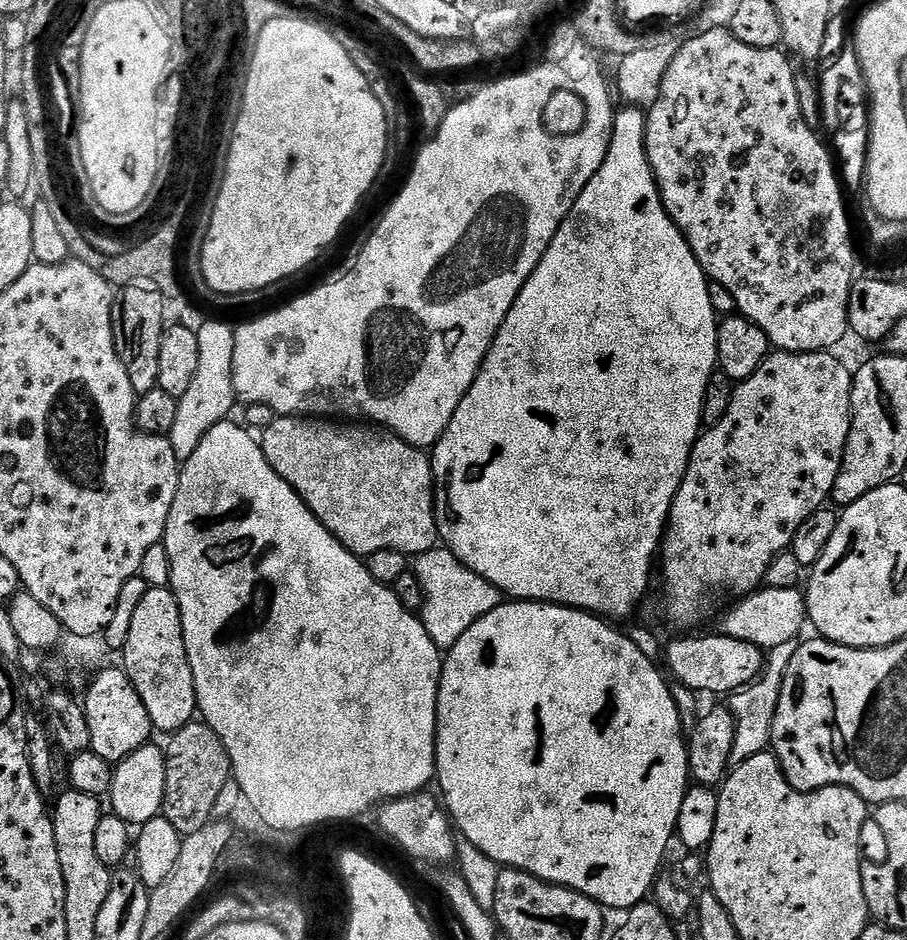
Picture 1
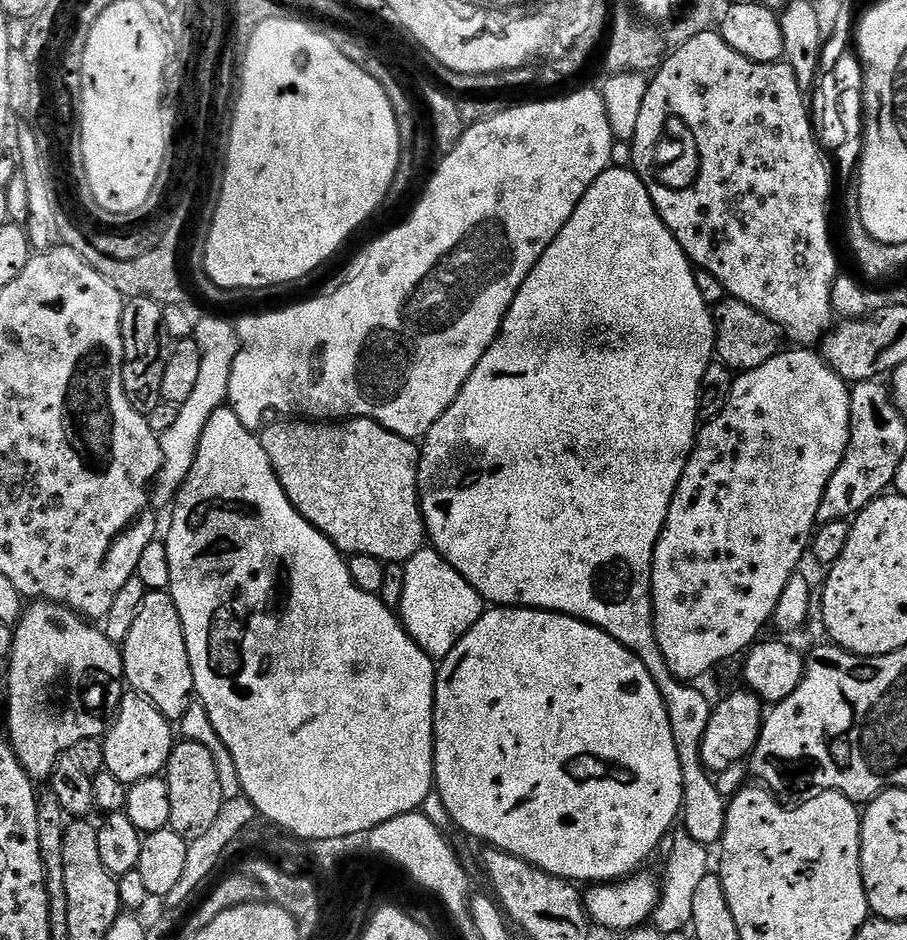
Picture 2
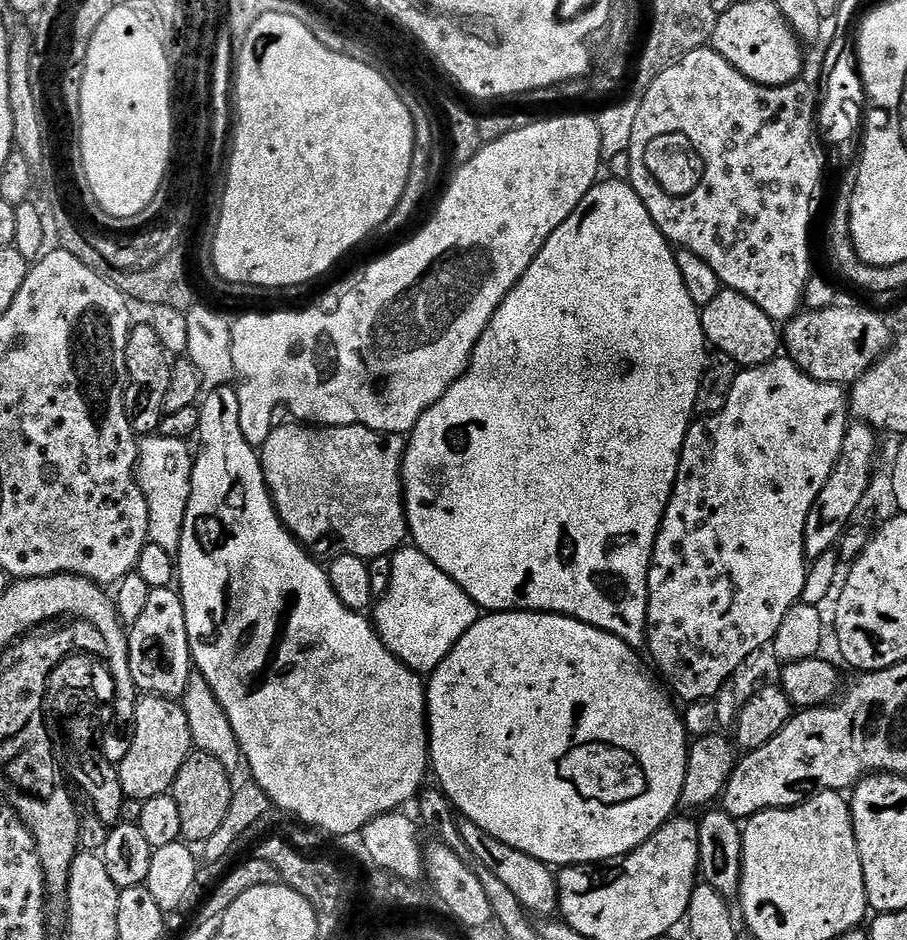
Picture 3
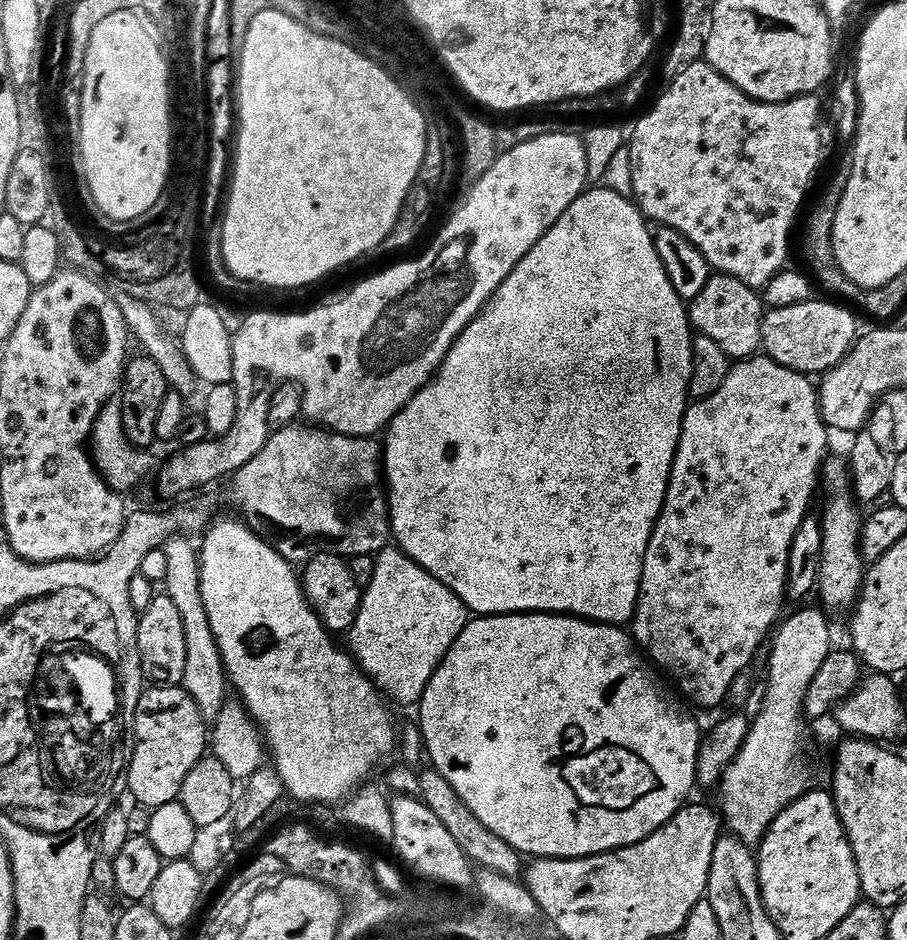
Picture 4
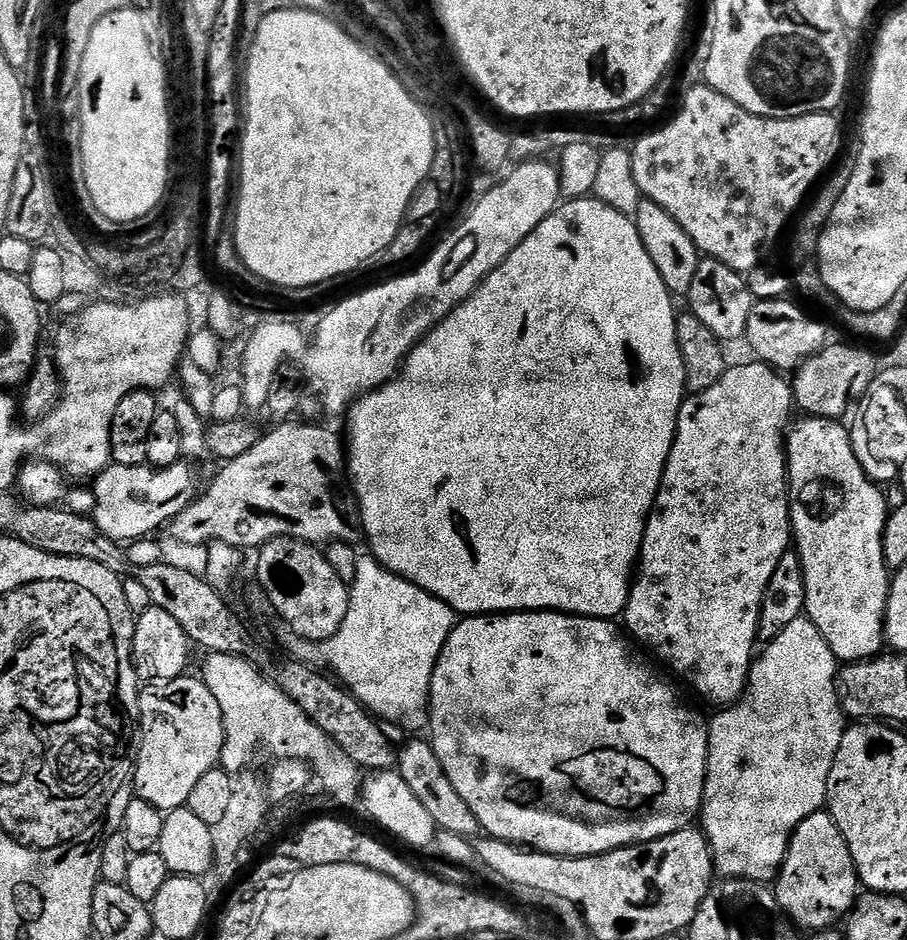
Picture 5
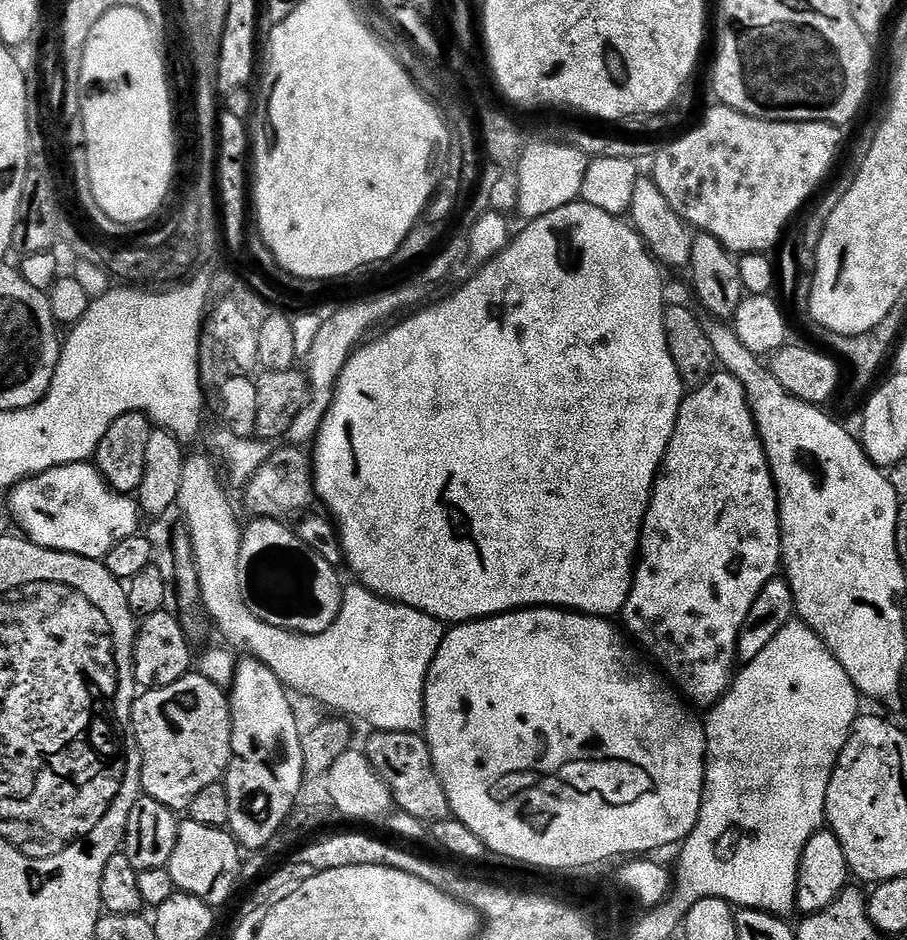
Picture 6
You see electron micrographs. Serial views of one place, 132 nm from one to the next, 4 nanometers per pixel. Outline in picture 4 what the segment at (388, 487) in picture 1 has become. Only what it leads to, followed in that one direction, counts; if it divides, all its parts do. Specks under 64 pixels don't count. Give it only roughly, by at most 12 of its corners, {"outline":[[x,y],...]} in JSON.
{"outline":[[271,433],[239,519],[292,566],[389,547],[381,445]]}

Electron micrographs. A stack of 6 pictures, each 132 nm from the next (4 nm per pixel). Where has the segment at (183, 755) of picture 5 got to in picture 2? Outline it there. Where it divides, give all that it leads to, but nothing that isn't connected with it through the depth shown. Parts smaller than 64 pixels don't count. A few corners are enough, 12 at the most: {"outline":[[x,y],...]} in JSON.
{"outline":[[126,694],[102,737],[118,782],[159,776],[178,743],[173,721]]}

